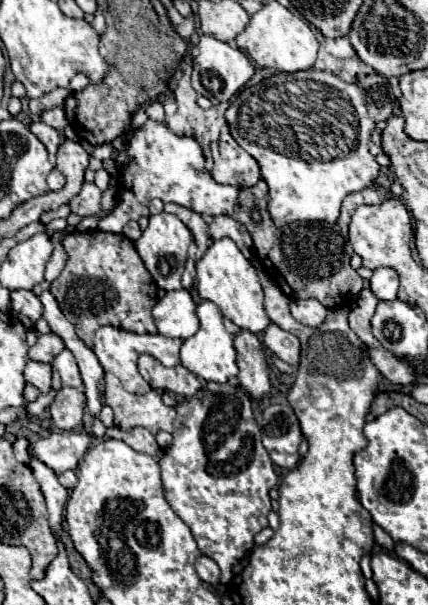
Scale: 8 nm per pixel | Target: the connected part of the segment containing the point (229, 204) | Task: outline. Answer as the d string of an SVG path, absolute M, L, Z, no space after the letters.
M146 121L142 129L136 129L128 141L128 155L132 161L122 171L120 179L120 201L112 215L98 223L100 231L122 233L122 227L130 219L140 219L148 215L148 203L158 197L164 203L178 203L196 213L206 215L232 215L236 207L238 189L230 185L220 185L204 167L204 155L200 145L192 137L178 137L168 131L164 123Z

